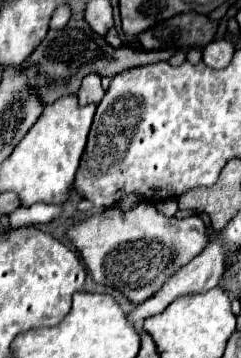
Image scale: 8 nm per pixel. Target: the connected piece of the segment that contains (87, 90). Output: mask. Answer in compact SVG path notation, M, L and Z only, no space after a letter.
M91 72L91 74L87 74L87 76L83 78L77 96L79 96L79 104L85 106L85 104L89 104L89 102L99 104L101 98L103 98L103 94L105 94L105 90L103 90L103 86L101 86L101 76L95 74L95 72Z

